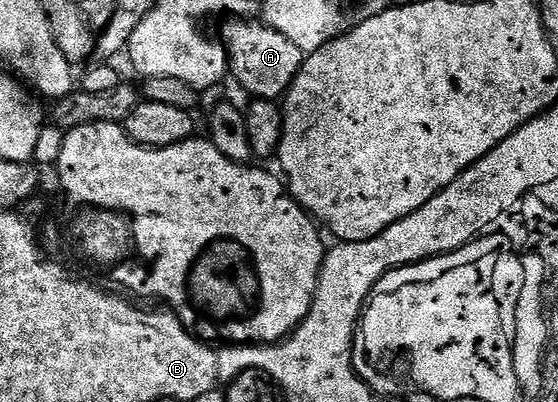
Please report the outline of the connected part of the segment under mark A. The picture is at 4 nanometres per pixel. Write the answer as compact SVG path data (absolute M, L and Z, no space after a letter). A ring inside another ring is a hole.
M228 18L223 24L224 29L218 36L228 56L231 79L236 79L249 92L249 97L279 101L300 73L306 53L298 50L286 34L278 34L278 30L259 19Z

